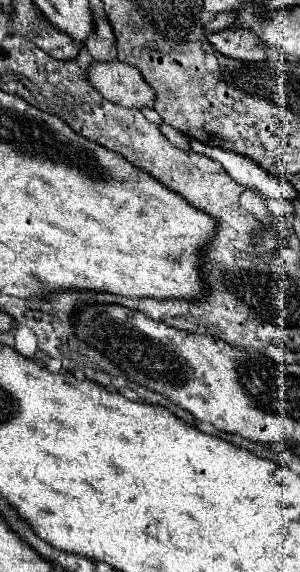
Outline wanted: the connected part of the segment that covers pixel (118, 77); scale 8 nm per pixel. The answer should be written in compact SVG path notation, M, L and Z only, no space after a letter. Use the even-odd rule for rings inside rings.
M94 61L86 71L86 81L110 103L122 107L152 107L154 91L146 85L136 67L120 61Z

